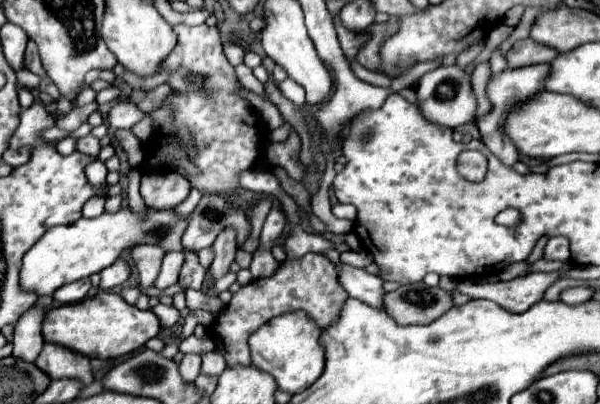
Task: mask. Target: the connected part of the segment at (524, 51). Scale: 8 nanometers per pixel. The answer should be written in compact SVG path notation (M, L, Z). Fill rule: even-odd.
M524 39L524 41L516 41L504 57L510 69L518 69L538 63L550 63L556 55L558 51L550 51L550 47L538 47L538 43L534 43L532 39Z

